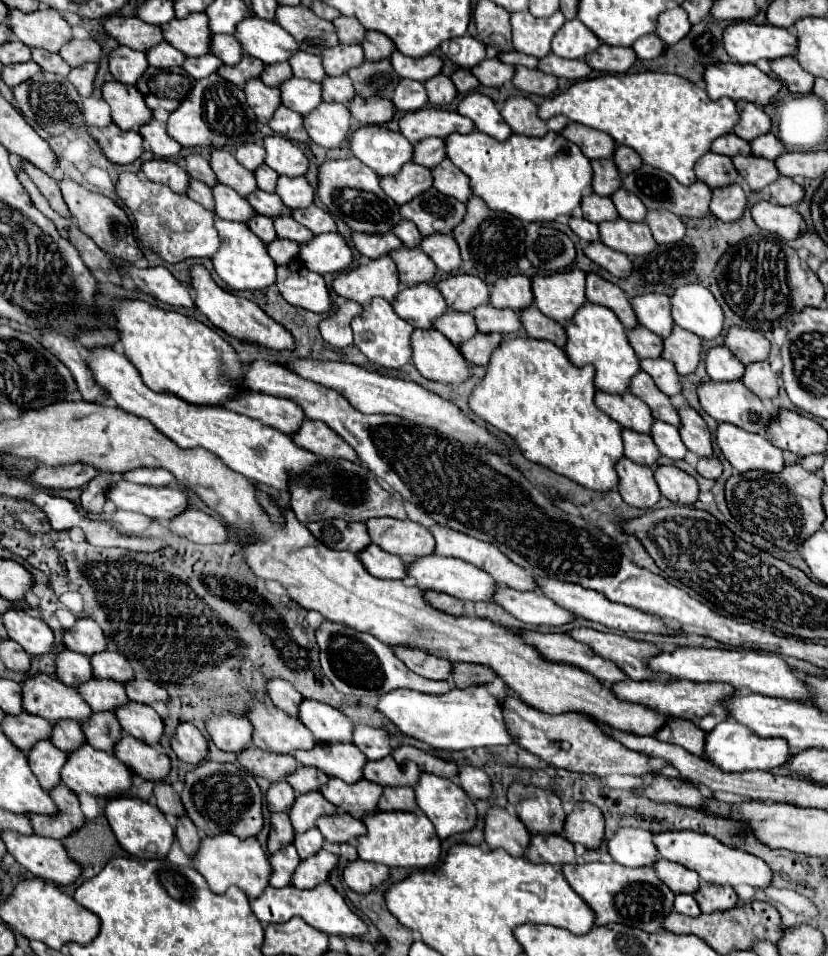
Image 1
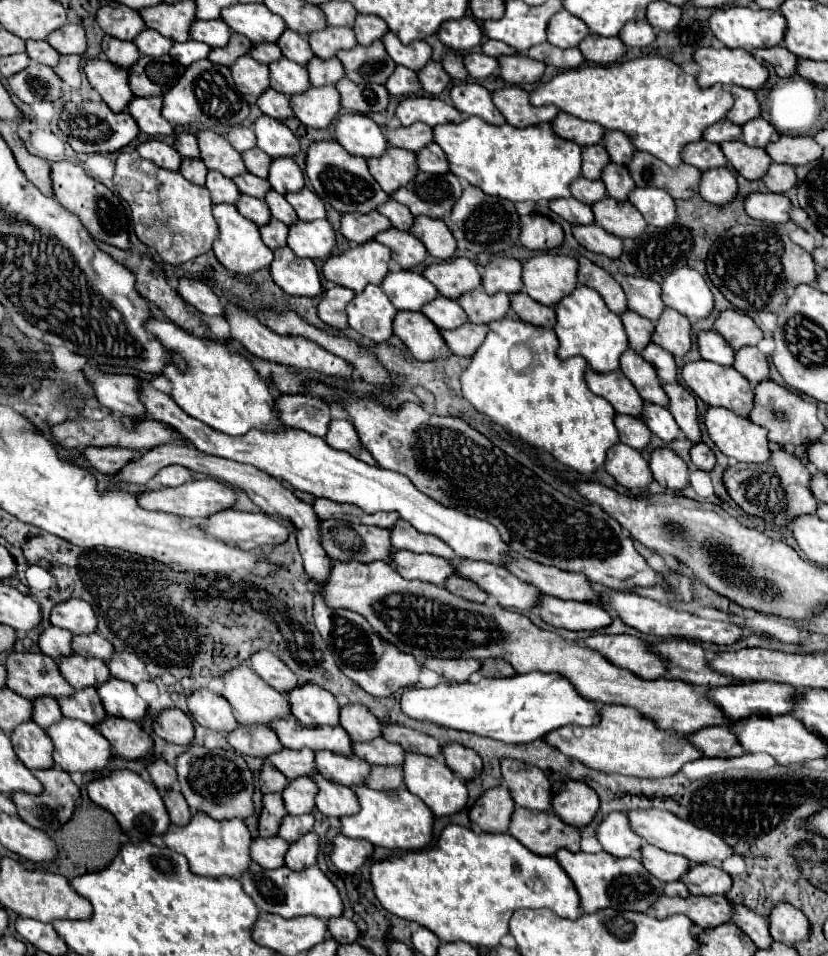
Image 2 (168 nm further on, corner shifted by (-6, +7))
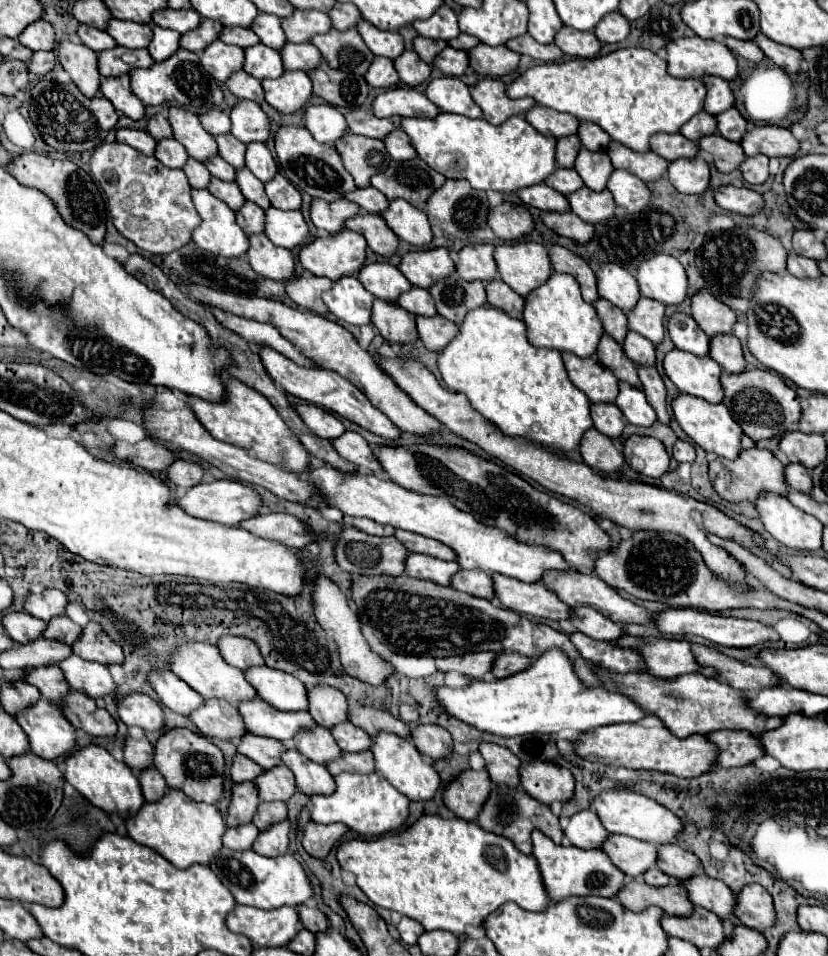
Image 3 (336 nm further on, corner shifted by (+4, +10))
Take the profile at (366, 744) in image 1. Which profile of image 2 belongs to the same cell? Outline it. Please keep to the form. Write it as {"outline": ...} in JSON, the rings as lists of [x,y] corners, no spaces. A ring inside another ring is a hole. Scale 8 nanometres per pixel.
{"outline":[[[343,704],[339,710],[339,724],[351,740],[365,742],[381,736],[381,722],[363,704]]]}

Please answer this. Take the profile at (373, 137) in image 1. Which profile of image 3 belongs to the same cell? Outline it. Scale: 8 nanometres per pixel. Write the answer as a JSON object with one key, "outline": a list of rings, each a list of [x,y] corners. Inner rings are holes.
{"outline":[[[327,103],[309,105],[305,109],[305,127],[319,143],[329,143],[329,145],[349,135],[349,127],[343,113]]]}

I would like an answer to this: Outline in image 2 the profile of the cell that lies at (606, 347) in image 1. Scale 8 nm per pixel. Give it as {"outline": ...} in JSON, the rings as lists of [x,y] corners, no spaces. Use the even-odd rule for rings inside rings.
{"outline":[[[577,286],[575,292],[567,294],[565,300],[559,300],[553,310],[557,316],[553,330],[559,340],[559,358],[567,360],[571,356],[583,356],[595,372],[613,372],[619,368],[619,358],[629,348],[627,334],[619,316],[611,314],[611,310],[603,304],[603,298],[593,288]]]}

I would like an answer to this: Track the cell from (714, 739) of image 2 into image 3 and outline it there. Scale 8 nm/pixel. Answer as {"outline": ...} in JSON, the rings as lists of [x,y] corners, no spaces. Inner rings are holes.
{"outline":[[[713,731],[705,735],[717,747],[717,765],[741,767],[763,755],[761,745],[745,731]]]}

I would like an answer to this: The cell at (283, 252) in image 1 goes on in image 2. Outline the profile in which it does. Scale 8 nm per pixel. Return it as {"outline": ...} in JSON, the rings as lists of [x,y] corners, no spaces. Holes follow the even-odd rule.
{"outline":[[[271,218],[269,224],[259,226],[259,232],[261,232],[263,242],[265,242],[271,250],[287,244],[287,242],[285,242],[285,240],[287,240],[287,226],[285,226],[283,222],[275,220],[275,218]]]}

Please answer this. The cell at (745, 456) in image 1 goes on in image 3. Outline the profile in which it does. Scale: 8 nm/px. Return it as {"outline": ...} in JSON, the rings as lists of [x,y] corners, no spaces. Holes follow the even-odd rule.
{"outline":[[[681,393],[675,401],[673,401],[673,417],[679,421],[681,429],[699,445],[703,447],[707,453],[715,453],[723,459],[737,459],[741,453],[741,437],[743,437],[743,429],[741,425],[737,425],[737,421],[731,417],[731,413],[725,409],[723,403],[713,405],[705,399]]]}

